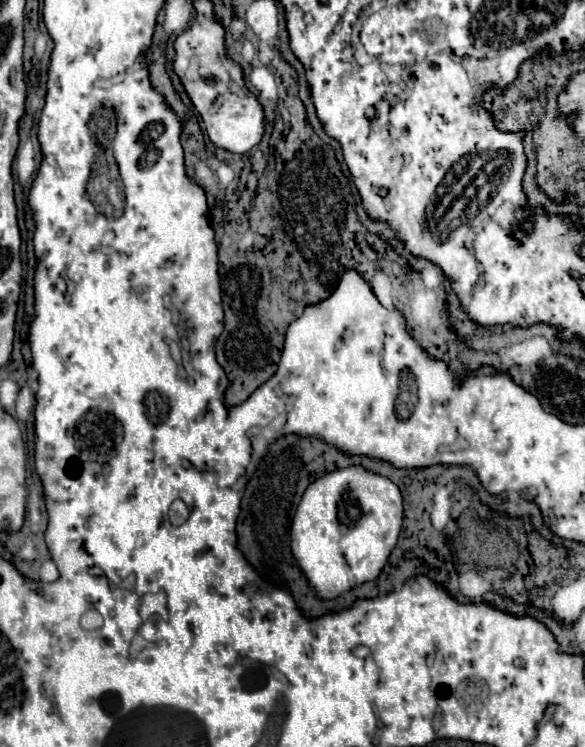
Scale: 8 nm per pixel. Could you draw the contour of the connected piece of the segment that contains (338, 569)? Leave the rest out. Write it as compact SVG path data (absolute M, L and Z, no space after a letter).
M348 467L338 469L336 473L328 473L320 481L314 481L306 491L296 509L290 537L292 537L292 555L314 587L320 599L336 599L344 591L350 591L366 581L378 577L382 567L388 561L390 551L396 545L398 533L402 527L402 495L400 489L386 477L376 473L368 473L364 467Z

